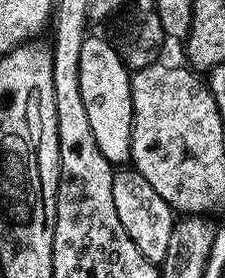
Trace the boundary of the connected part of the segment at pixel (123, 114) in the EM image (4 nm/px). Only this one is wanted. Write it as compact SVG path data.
M86 35L83 50L79 50L79 91L83 94L83 107L91 122L91 134L95 134L95 146L103 158L114 166L130 163L131 154L131 69L125 63L122 53L117 52L101 36Z

